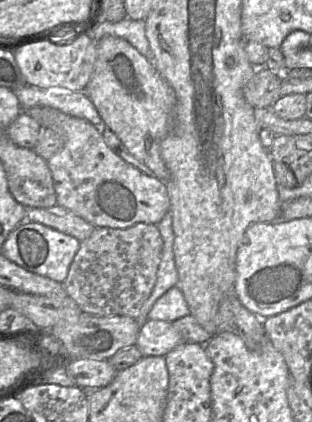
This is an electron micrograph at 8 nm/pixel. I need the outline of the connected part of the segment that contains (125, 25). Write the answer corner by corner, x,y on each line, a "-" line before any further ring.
125,17
119,22
99,21
91,29
90,34
95,41
99,41
105,35
125,39
142,55
152,59
152,51
146,37
145,19
133,20

